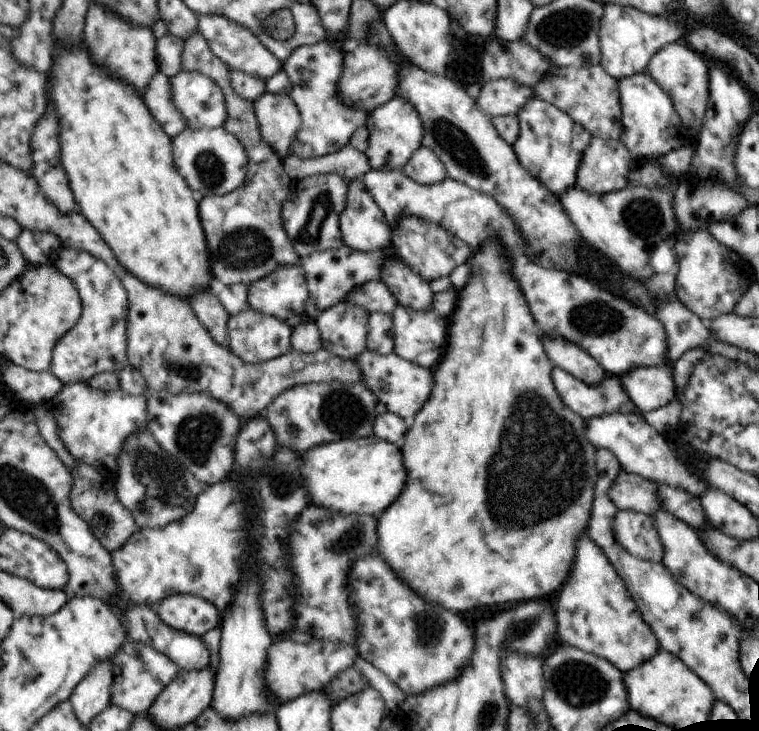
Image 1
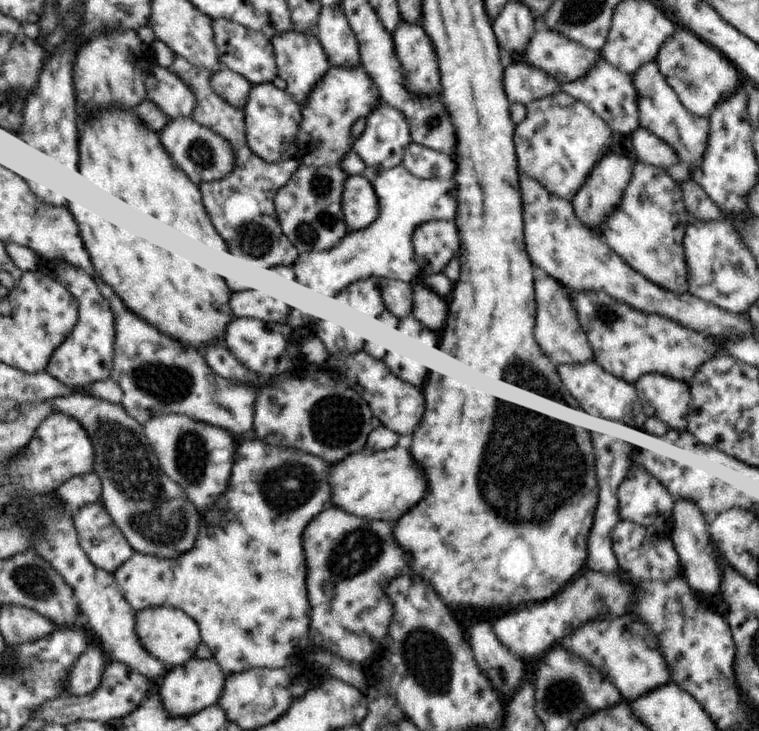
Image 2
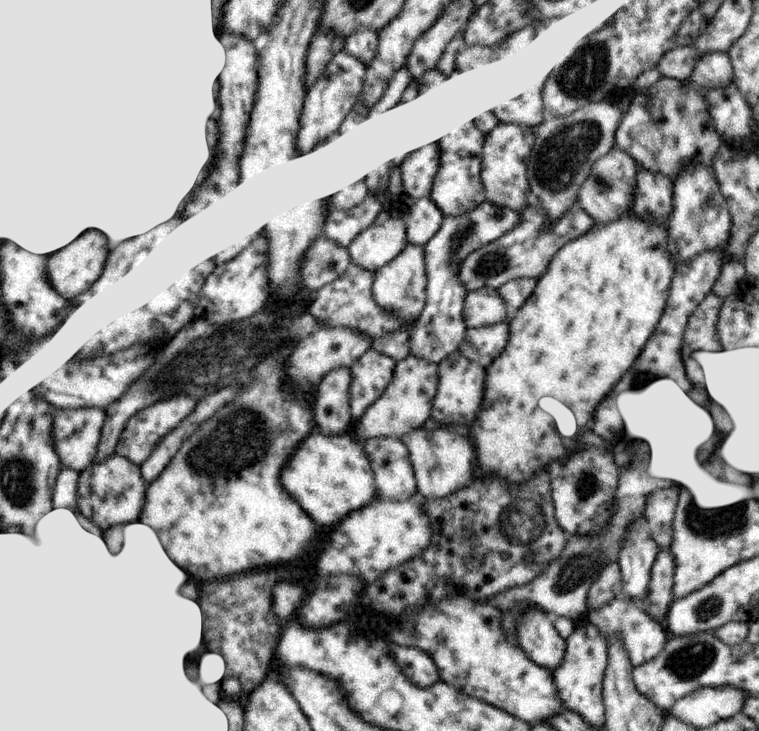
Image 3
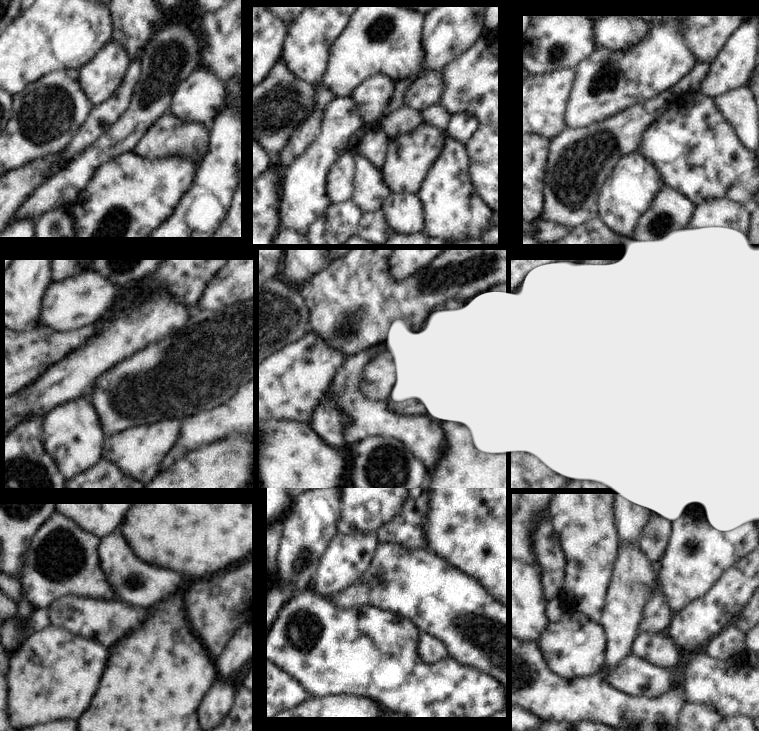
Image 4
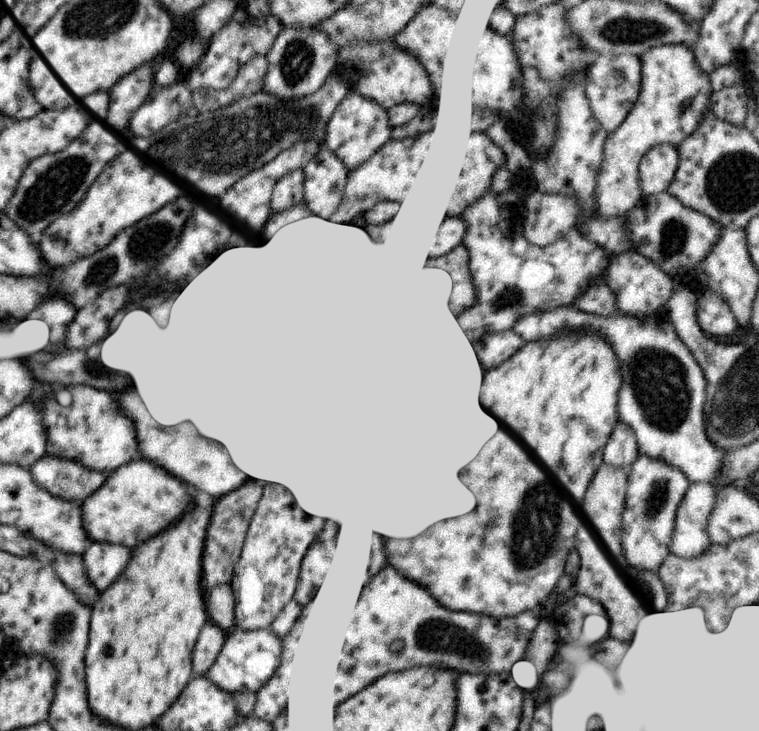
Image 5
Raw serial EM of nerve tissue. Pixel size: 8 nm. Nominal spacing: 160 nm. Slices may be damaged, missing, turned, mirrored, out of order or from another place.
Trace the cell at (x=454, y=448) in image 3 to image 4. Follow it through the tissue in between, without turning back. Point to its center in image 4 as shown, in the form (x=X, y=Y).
(x=362, y=418)

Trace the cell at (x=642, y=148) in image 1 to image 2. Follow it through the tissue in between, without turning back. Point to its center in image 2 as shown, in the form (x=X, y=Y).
(x=658, y=110)

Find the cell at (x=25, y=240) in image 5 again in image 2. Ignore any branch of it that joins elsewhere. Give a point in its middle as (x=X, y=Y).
(x=648, y=230)

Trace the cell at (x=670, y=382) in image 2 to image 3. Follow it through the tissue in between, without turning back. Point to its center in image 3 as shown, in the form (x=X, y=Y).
(x=76, y=437)

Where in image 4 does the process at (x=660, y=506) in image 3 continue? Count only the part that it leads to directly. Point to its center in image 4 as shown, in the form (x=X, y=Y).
(x=656, y=534)

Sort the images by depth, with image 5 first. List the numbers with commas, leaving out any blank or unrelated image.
5, 4, 3, 2, 1

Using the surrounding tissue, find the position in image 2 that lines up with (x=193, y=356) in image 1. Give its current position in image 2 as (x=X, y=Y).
(x=189, y=365)

